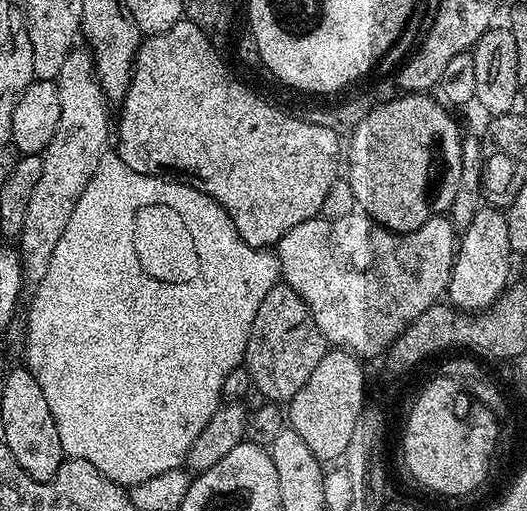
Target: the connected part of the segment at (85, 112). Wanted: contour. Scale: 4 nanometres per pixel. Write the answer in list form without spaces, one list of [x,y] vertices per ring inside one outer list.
[[[85,45],[74,46],[67,53],[67,61],[63,61],[63,69],[59,69],[55,82],[59,89],[59,129],[55,129],[55,137],[51,137],[41,155],[43,174],[35,184],[35,193],[31,193],[27,221],[23,221],[19,236],[23,279],[33,289],[43,281],[47,265],[51,265],[51,253],[55,253],[55,245],[59,245],[59,237],[63,237],[63,229],[67,229],[71,221],[75,201],[83,197],[87,181],[101,168],[101,158],[108,148],[105,146],[111,143],[111,103],[93,70],[92,50]]]

